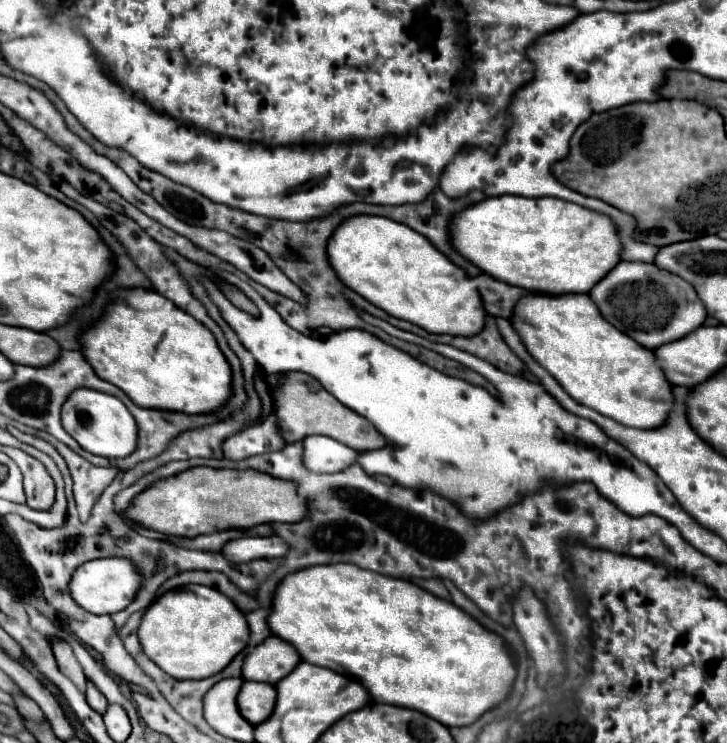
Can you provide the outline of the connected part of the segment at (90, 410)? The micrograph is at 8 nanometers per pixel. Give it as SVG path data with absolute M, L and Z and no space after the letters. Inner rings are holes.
M76 389L68 397L62 407L62 425L80 443L82 449L106 459L128 457L138 443L138 425L126 405L114 395L92 389Z

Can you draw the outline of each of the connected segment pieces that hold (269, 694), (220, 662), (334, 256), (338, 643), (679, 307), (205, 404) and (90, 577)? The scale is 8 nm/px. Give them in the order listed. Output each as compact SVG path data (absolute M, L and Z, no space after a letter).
M246 681L238 693L238 707L244 719L250 719L252 725L264 723L276 705L276 687L268 683Z
M186 585L164 593L148 607L138 637L144 653L174 679L204 679L220 673L248 645L250 629L232 599L204 585Z
M386 217L346 219L328 241L328 257L342 281L388 315L410 321L428 333L472 337L484 329L486 311L466 271L440 253L424 235Z
M336 563L336 565L314 565L308 569L302 569L298 573L288 575L280 587L276 589L274 595L274 607L272 607L272 615L268 617L268 625L274 631L276 637L286 639L288 643L292 643L300 655L302 661L308 661L312 665L320 665L320 667L328 667L334 669L336 673L342 675L354 675L358 677L364 687L370 691L372 697L376 697L376 701L382 704L398 705L398 707L408 707L408 709L416 709L440 723L444 723L446 727L466 727L472 725L474 721L478 721L486 711L498 707L500 703L504 703L512 689L514 689L514 681L516 681L516 663L510 657L510 651L504 643L504 639L492 631L488 631L486 627L482 627L472 615L468 615L466 611L462 611L460 607L456 607L450 601L444 601L432 593L428 593L426 589L418 587L412 581L406 579L396 579L396 577L388 577L388 575L380 575L374 571L366 571L360 569L356 565L348 565L348 563Z
M618 263L618 267L614 267L614 271L610 271L606 279L602 279L590 291L590 297L596 301L606 321L650 349L682 339L690 331L698 329L708 317L706 307L698 299L694 287L682 277L664 271L654 263Z
M122 289L116 303L108 305L106 315L80 335L82 353L96 375L120 387L136 405L150 409L182 411L188 415L206 415L226 405L232 397L232 369L220 351L216 337L200 321L178 309L172 301L152 289Z
M106 557L106 559L88 561L74 571L72 581L70 581L70 593L74 601L82 609L94 615L112 615L116 611L126 609L134 601L140 587L142 587L140 571L134 567L130 559L122 559L122 557Z

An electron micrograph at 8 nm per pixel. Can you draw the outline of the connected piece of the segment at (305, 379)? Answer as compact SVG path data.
M286 373L284 377L286 379L280 385L280 389L274 391L274 399L276 399L276 415L280 421L284 439L288 443L302 441L308 435L328 435L358 451L374 451L390 445L366 417L338 403L338 399L334 399L334 395L330 395L314 377L306 373Z

